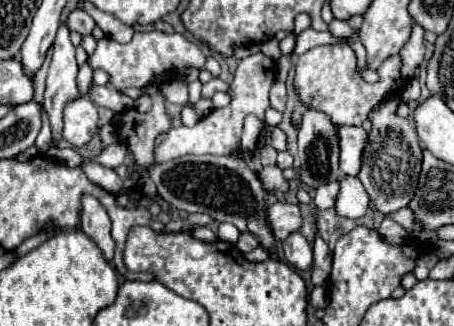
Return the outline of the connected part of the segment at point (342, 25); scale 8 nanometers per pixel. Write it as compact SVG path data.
M333 19L331 23L329 23L329 33L331 35L335 35L335 37L349 37L351 33L353 33L353 29L345 23L345 21L337 21L337 19Z

